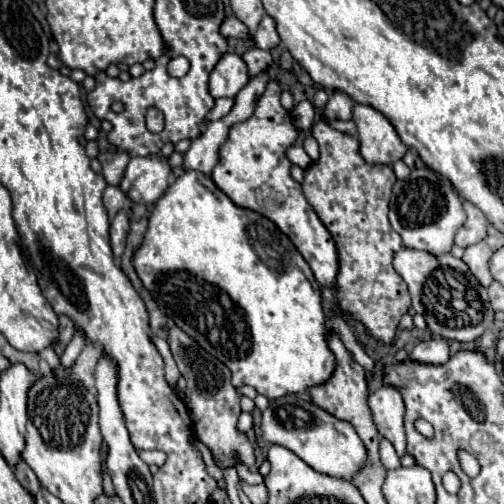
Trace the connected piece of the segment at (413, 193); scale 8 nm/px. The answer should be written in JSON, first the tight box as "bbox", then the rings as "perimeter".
{"bbox":[390,166,466,256],"perimeter":[[[422,166],[414,168],[406,180],[396,180],[390,198],[390,224],[402,236],[406,248],[416,248],[440,256],[450,252],[454,244],[454,234],[464,224],[466,216],[462,210],[462,200],[448,178]]]}

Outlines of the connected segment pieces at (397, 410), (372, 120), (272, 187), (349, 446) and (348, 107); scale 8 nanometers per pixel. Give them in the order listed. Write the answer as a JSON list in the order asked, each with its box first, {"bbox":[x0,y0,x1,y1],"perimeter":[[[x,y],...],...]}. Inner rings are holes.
[{"bbox":[368,386,406,454],"perimeter":[[[382,386],[368,398],[372,410],[372,420],[382,438],[386,438],[398,452],[406,454],[406,434],[404,434],[404,402],[400,392],[392,386]]]},{"bbox":[352,104,408,164],"perimeter":[[[356,104],[352,120],[358,126],[360,152],[366,162],[394,164],[396,160],[404,158],[408,148],[402,144],[394,126],[372,106]]]},{"bbox":[210,80,340,288],"perimeter":[[[272,80],[256,102],[252,116],[230,126],[228,138],[218,150],[220,160],[214,166],[210,178],[236,206],[258,212],[272,220],[310,264],[318,284],[334,288],[340,268],[338,248],[328,228],[322,224],[314,208],[306,202],[302,186],[290,176],[292,164],[286,158],[286,150],[298,140],[298,130],[290,114],[280,104],[280,92],[282,90],[278,82]]]},{"bbox":[260,396,366,480],"perimeter":[[[282,396],[272,400],[270,406],[262,410],[260,430],[264,442],[280,444],[296,452],[296,456],[300,456],[308,466],[328,476],[348,476],[348,480],[352,480],[352,476],[362,468],[366,460],[366,448],[356,436],[352,424],[330,416],[314,402],[308,402],[300,396]]]},{"bbox":[322,92,354,120],"perimeter":[[[334,92],[326,104],[326,108],[322,110],[324,120],[350,120],[352,118],[352,106],[354,100],[344,94],[344,92]]]}]

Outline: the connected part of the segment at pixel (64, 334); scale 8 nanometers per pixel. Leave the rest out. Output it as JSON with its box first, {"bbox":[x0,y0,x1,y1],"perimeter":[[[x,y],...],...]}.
{"bbox":[54,316,76,356],"perimeter":[[[60,316],[60,344],[54,348],[58,356],[60,356],[60,354],[62,354],[62,350],[68,346],[68,342],[70,342],[70,338],[72,338],[74,330],[76,330],[74,322],[72,322],[68,316]]]}

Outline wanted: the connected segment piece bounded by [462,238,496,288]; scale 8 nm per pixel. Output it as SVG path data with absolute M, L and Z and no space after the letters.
M494 238L494 244L490 240L482 240L478 244L468 246L464 256L462 256L462 260L468 264L470 272L478 278L478 282L484 288L488 288L492 284L492 276L488 272L488 258L492 256L494 248L496 248L496 238Z

